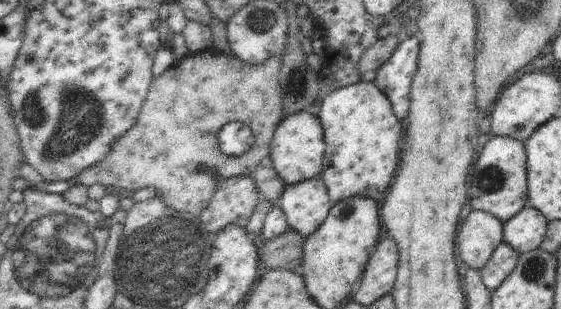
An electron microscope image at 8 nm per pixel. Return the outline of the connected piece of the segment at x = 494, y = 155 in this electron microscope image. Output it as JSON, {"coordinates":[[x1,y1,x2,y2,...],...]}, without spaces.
{"coordinates":[[501,135,489,140,473,170,475,174,469,190,472,208,491,213,504,223,519,214,528,199,526,167,526,148,522,142]]}

